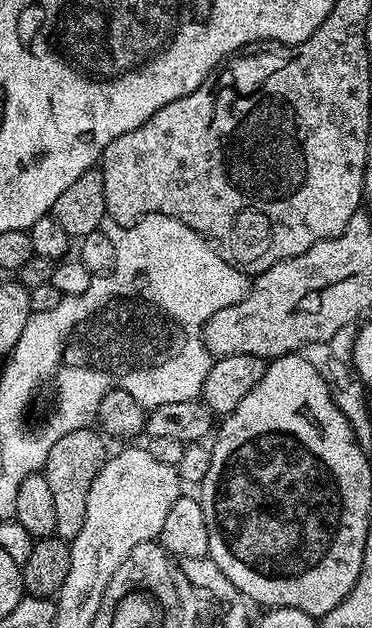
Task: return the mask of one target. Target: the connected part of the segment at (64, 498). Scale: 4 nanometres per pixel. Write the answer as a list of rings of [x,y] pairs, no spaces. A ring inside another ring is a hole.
[[[91,426],[74,429],[74,433],[66,433],[55,440],[44,459],[42,473],[50,484],[50,493],[54,496],[55,538],[71,541],[82,533],[82,524],[86,522],[86,501],[90,497],[90,485],[94,485],[94,477],[103,469],[106,462],[104,455],[106,439],[99,430]]]

